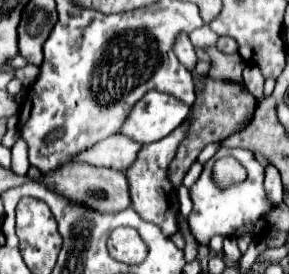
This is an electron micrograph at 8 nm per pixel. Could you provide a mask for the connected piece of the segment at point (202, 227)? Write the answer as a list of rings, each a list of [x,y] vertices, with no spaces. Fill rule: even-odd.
[[[220,148],[206,164],[204,170],[200,174],[200,178],[196,180],[196,184],[190,188],[190,200],[192,200],[192,212],[188,216],[188,224],[190,230],[194,234],[194,238],[200,244],[208,244],[212,236],[222,234],[222,236],[242,236],[242,234],[260,234],[266,228],[266,216],[272,210],[272,204],[268,202],[268,198],[264,196],[264,188],[262,188],[262,180],[264,180],[264,166],[254,158],[254,154],[250,150],[244,148]],[[222,156],[234,156],[238,162],[242,162],[242,166],[248,170],[248,178],[236,186],[230,186],[226,190],[218,190],[212,184],[212,166],[216,162],[216,158]]]

